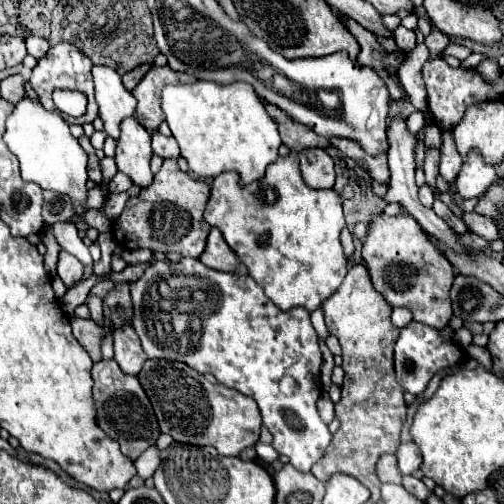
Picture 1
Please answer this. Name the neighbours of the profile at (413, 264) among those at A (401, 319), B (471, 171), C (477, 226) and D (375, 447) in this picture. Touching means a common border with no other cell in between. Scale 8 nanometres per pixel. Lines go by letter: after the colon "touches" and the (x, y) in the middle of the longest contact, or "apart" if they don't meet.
A: touches (406, 309)
B: apart
C: apart
D: touches (375, 287)

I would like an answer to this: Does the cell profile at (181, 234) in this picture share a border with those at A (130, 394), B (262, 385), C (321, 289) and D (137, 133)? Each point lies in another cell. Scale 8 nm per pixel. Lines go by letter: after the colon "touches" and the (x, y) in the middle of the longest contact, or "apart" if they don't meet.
A: apart
B: touches (191, 256)
C: touches (205, 206)
D: touches (150, 184)

